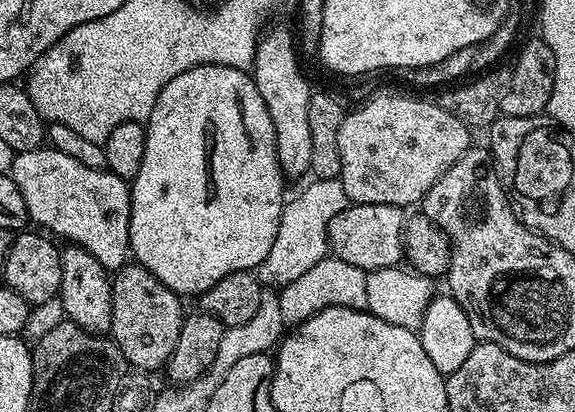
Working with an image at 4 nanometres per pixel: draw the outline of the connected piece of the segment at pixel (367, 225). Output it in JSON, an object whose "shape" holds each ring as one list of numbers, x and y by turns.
{"shape":[[349,203,334,218,328,227,328,246,333,257,362,271,383,272,397,267,404,255,405,209,389,204,354,204]]}

